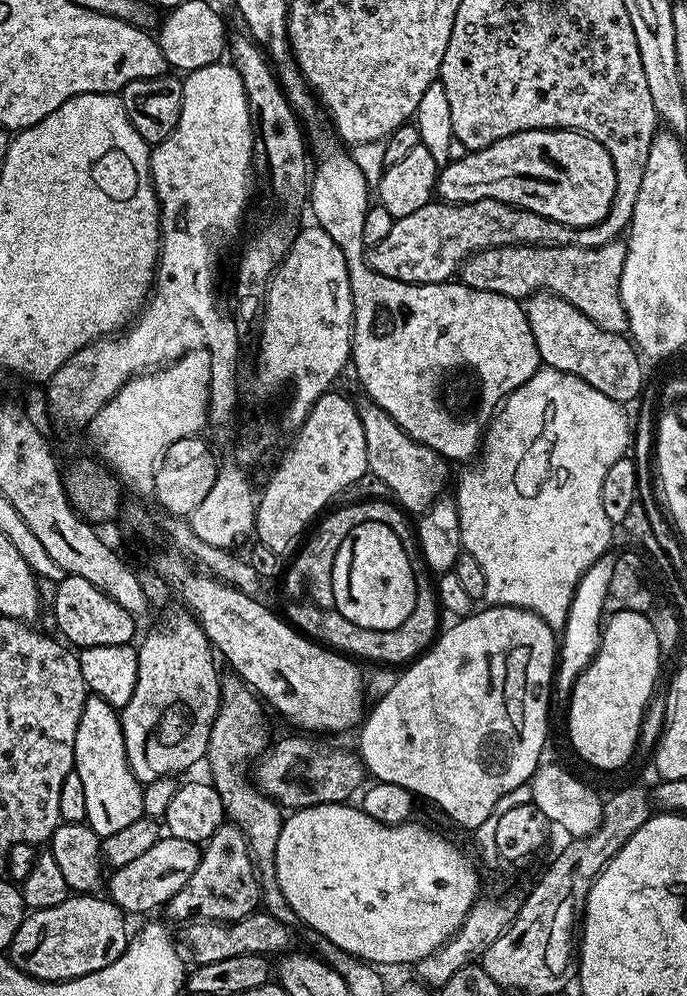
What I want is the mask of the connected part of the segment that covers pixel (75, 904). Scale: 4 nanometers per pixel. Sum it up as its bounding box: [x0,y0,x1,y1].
[10,894,130,980]

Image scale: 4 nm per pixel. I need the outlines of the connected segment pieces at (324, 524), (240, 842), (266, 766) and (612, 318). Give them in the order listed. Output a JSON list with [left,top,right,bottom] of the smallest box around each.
[[282,499,422,608],[167,822,262,920],[254,734,366,810],[458,239,628,332]]

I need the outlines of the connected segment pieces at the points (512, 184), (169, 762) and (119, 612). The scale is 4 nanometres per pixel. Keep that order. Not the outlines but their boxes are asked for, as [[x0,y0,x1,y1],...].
[[435,128,616,228],[119,607,222,785],[50,575,137,649]]

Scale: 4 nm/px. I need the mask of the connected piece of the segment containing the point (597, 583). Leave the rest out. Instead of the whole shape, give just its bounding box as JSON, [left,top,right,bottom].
[553,552,617,697]

